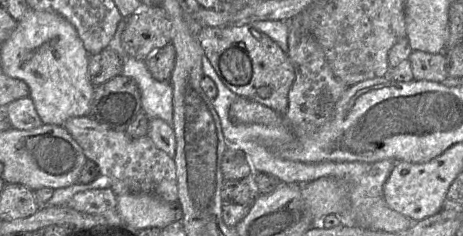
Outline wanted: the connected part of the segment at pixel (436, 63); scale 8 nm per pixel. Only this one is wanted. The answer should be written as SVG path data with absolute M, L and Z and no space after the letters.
M413 50L409 56L414 80L443 83L447 78L446 56Z

